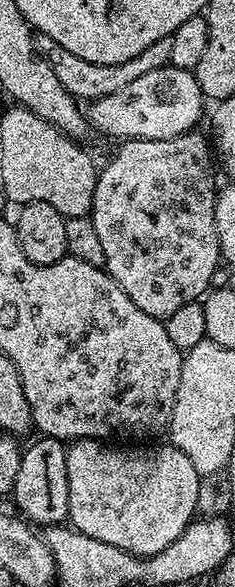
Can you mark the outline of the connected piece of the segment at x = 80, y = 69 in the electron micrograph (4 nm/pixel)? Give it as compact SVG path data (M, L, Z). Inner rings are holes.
M37 33L33 42L37 52L51 67L51 71L55 71L59 83L63 83L63 87L72 97L85 103L98 101L107 95L112 95L115 91L120 91L123 87L127 87L127 83L139 79L139 75L147 75L147 71L161 69L169 64L171 59L171 37L164 37L151 43L151 47L139 51L139 55L135 55L135 59L127 59L127 63L87 63L87 59L79 59L79 55L71 55L71 51L67 51L67 47L59 47L59 43L55 43L55 39L42 33Z

